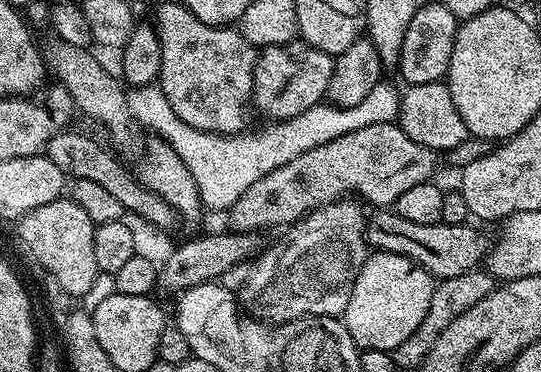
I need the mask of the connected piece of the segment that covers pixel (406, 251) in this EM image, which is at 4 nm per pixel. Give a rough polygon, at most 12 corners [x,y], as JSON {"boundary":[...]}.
{"boundary":[[367,218],[373,250],[408,257],[433,279],[470,273],[490,237],[472,223]]}

